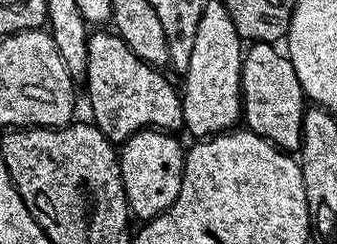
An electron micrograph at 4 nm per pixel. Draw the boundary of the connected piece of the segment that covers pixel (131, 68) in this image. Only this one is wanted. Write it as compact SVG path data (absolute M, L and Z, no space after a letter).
M94 31L88 39L88 67L84 84L90 96L90 113L93 124L97 125L109 141L123 143L141 129L178 131L183 128L182 98L179 90L165 77L161 68L149 65L132 52L128 43L120 39L113 31Z

